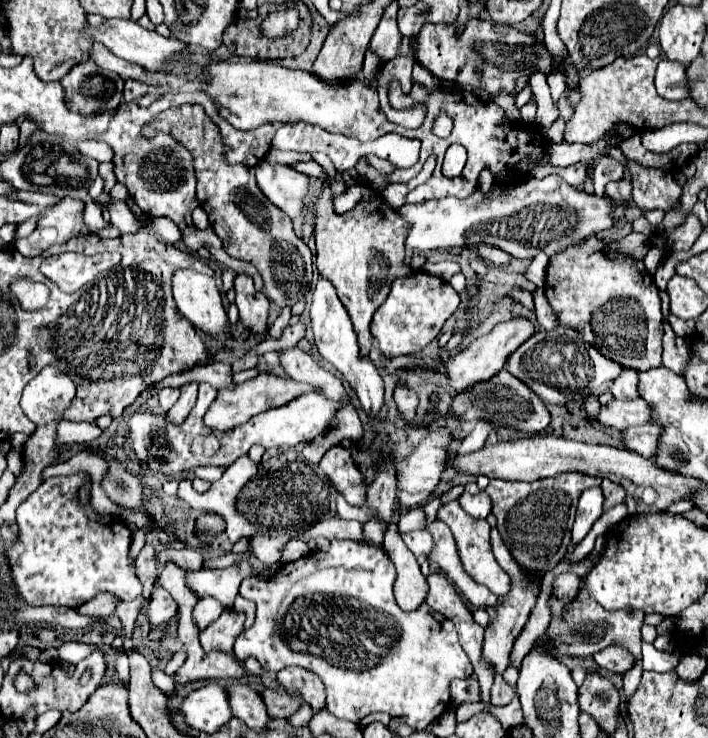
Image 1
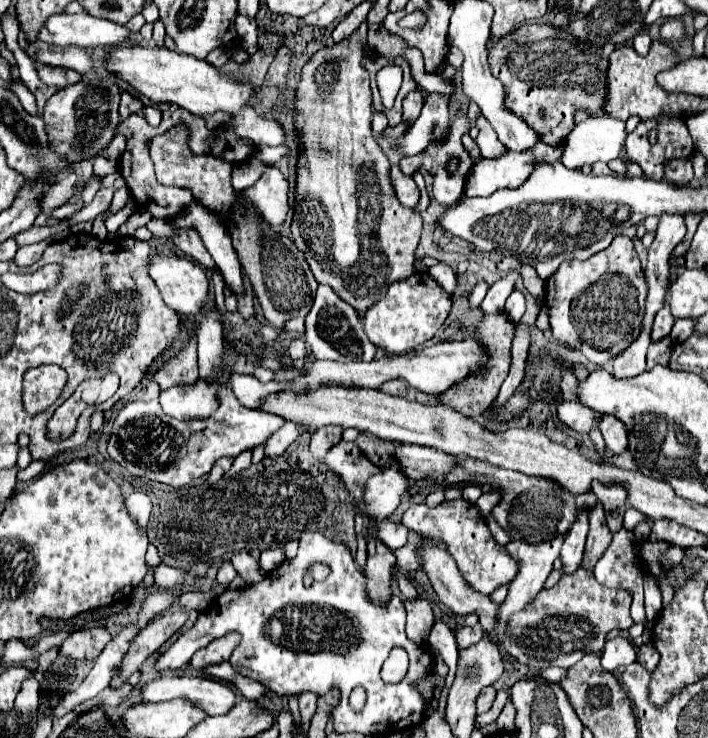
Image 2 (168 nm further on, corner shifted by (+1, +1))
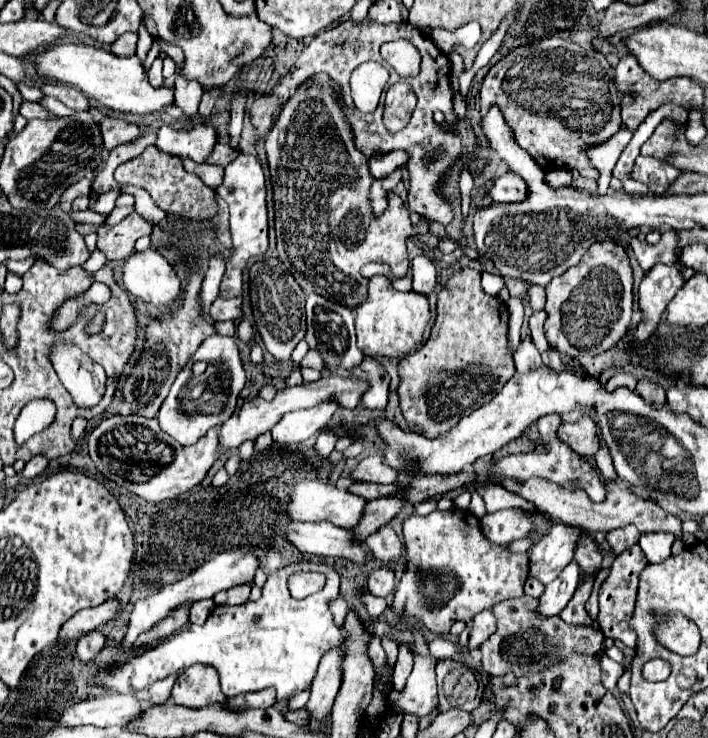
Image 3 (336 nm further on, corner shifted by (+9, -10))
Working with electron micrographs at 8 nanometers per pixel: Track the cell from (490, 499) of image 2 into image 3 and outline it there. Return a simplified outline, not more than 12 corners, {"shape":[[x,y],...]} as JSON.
{"shape":[[504,488],[482,492],[488,512],[508,508],[538,510],[531,502]]}

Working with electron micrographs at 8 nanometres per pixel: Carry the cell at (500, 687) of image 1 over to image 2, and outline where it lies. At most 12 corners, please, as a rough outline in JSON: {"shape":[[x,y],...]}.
{"shape":[[484,687],[476,705],[478,713],[488,711],[496,699],[496,689]]}

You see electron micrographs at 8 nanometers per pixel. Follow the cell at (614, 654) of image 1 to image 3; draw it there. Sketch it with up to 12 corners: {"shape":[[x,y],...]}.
{"shape":[[600,656],[602,684],[614,690],[618,678],[624,674],[622,664]]}

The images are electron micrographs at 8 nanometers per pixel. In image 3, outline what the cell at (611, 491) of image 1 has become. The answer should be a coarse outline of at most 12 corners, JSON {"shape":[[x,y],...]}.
{"shape":[[594,580],[584,584],[560,614],[566,624],[590,626],[592,618],[584,610]]}

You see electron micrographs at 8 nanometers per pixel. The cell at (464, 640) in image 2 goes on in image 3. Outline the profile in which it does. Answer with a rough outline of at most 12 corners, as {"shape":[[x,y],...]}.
{"shape":[[484,610],[472,620],[468,648],[478,648],[496,632],[492,610]]}

